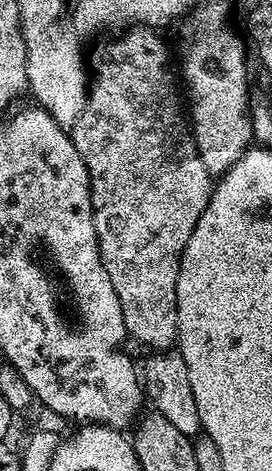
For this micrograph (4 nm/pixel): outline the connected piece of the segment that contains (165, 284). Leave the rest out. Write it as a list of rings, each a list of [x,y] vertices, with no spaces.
[[[137,26],[119,33],[117,40],[108,40],[90,52],[90,83],[88,97],[78,118],[70,126],[70,135],[78,154],[82,154],[82,162],[86,162],[88,181],[92,191],[92,217],[96,227],[96,237],[100,247],[102,266],[106,266],[106,274],[110,274],[110,286],[114,286],[114,294],[118,294],[118,302],[122,306],[124,331],[140,344],[145,344],[150,350],[168,350],[176,344],[178,330],[178,310],[176,309],[176,287],[178,286],[178,270],[180,259],[186,250],[186,242],[190,242],[190,234],[194,234],[194,226],[198,226],[198,218],[202,218],[202,210],[212,197],[214,177],[208,173],[206,166],[202,166],[202,158],[196,149],[196,138],[192,135],[186,108],[180,105],[182,92],[178,87],[178,76],[174,71],[174,64],[168,61],[168,48],[160,36],[155,36],[153,29],[148,26]]]

